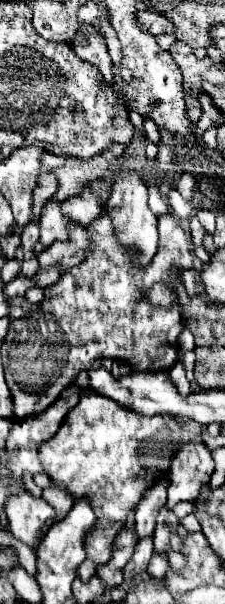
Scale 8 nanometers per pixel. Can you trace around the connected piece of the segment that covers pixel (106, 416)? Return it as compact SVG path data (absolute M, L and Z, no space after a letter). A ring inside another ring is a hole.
M81 393L79 403L67 413L61 429L39 447L39 459L51 481L69 489L73 497L89 497L97 515L97 527L85 541L87 557L79 565L81 581L89 581L97 565L111 559L113 541L121 525L125 525L129 511L133 511L149 491L155 475L169 469L181 445L173 443L173 427L177 425L175 415L157 413L147 417L113 399ZM113 523L119 525L113 527Z

